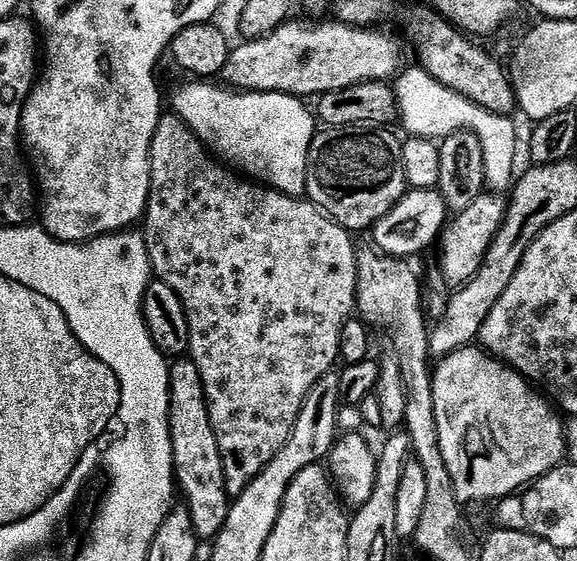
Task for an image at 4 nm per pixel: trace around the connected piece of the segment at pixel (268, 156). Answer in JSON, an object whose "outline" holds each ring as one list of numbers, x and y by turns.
{"outline":[[214,82,190,83,194,84,184,85,175,94,173,115,180,117,219,161,233,166,243,177,265,187,275,188,285,196,306,196,308,154,316,135,316,116,311,109,309,112,302,105,305,103,299,97,286,96,282,92,244,92,226,86,217,88]]}

